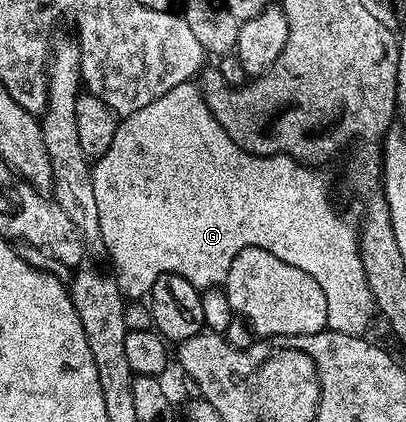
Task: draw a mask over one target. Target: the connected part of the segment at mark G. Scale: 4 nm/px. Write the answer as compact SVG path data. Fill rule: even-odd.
M194 81L177 84L177 88L169 88L169 92L165 92L165 96L153 100L137 112L126 115L116 125L115 135L107 151L99 158L94 159L91 167L93 197L97 200L97 220L99 221L99 231L103 237L101 246L102 249L105 248L111 253L111 262L115 265L113 274L119 283L119 291L123 293L124 299L139 298L142 294L144 297L162 274L181 276L185 280L189 280L189 284L196 286L200 292L208 288L218 287L225 282L226 272L233 263L233 258L246 246L256 245L257 248L268 249L269 252L277 256L278 260L301 268L302 271L309 273L314 280L317 280L317 283L321 284L328 308L328 330L360 336L366 335L368 333L367 325L370 324L371 317L376 317L377 311L375 301L370 296L365 296L363 269L359 255L359 231L345 215L338 214L335 211L335 202L331 199L331 186L327 183L326 176L319 170L322 169L311 164L298 162L296 158L290 158L284 154L246 154L227 135L225 128L221 128L221 124L217 124L213 112L209 112L209 108L205 104L203 93L200 92Z

